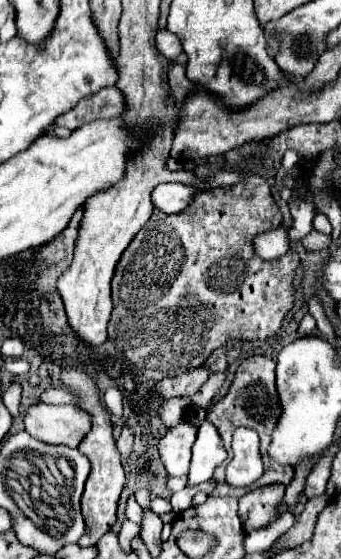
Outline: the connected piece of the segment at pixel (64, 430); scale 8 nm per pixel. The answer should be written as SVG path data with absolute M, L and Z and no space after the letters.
M37 403L25 411L25 431L39 441L77 447L81 435L89 431L89 417L73 405Z

